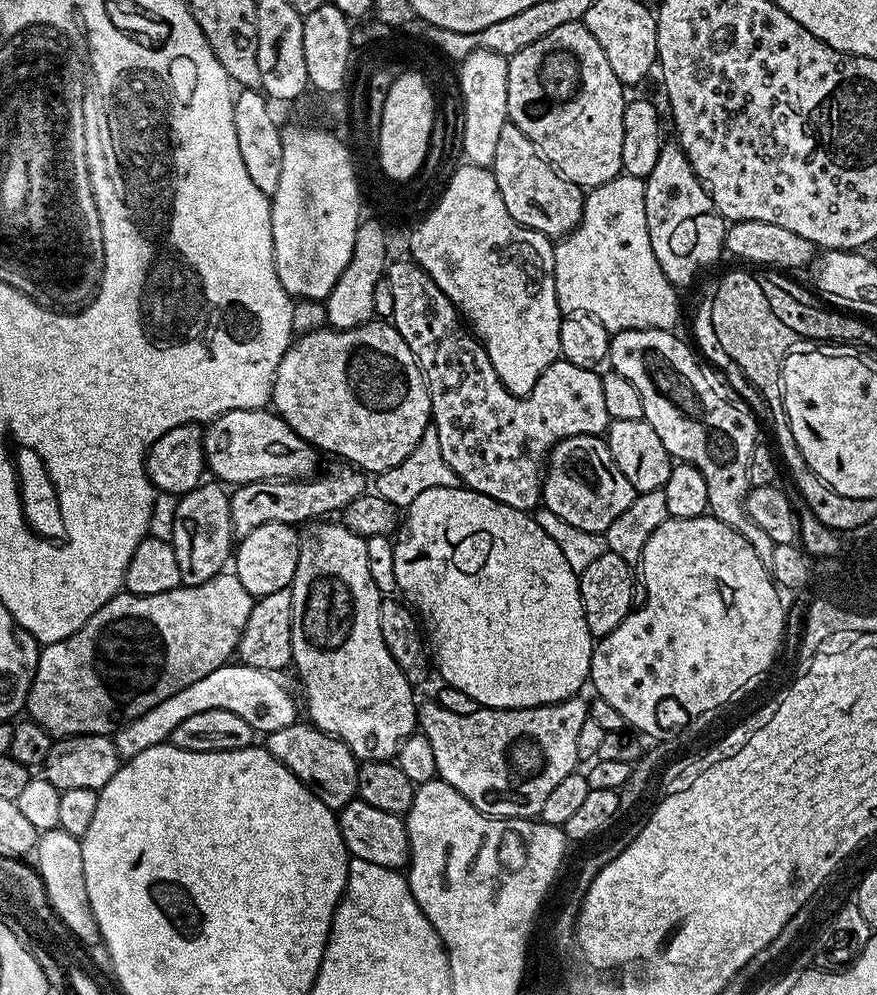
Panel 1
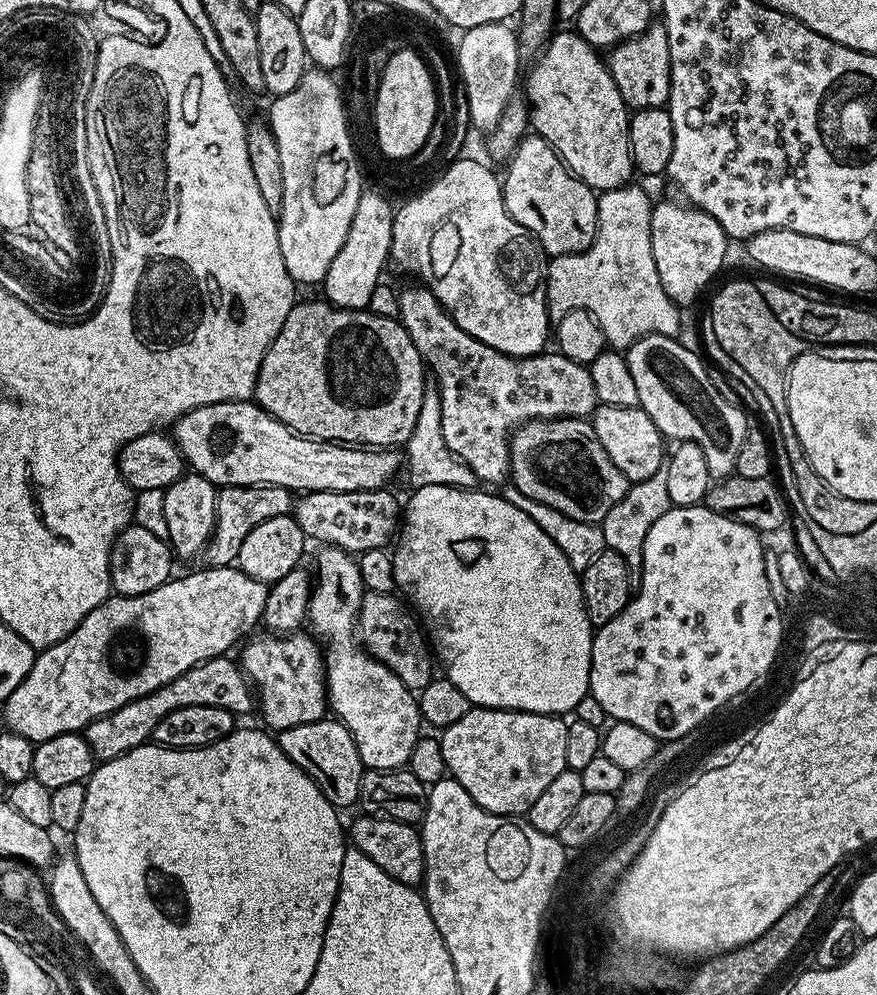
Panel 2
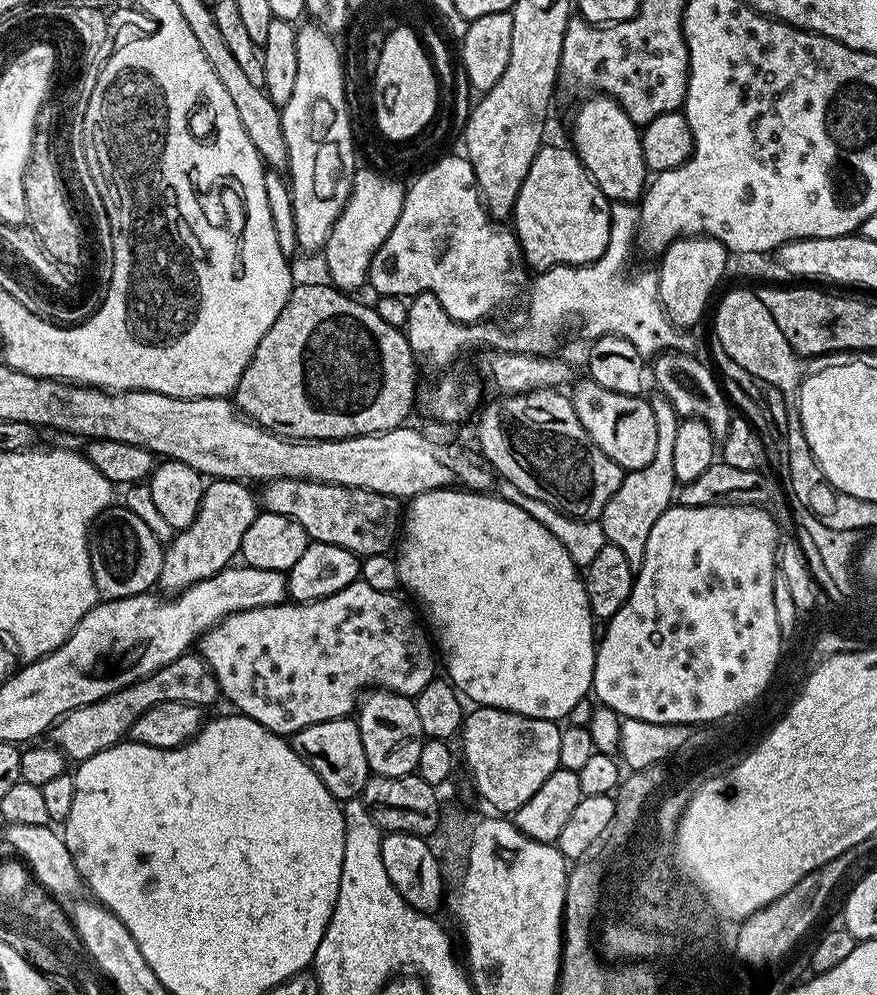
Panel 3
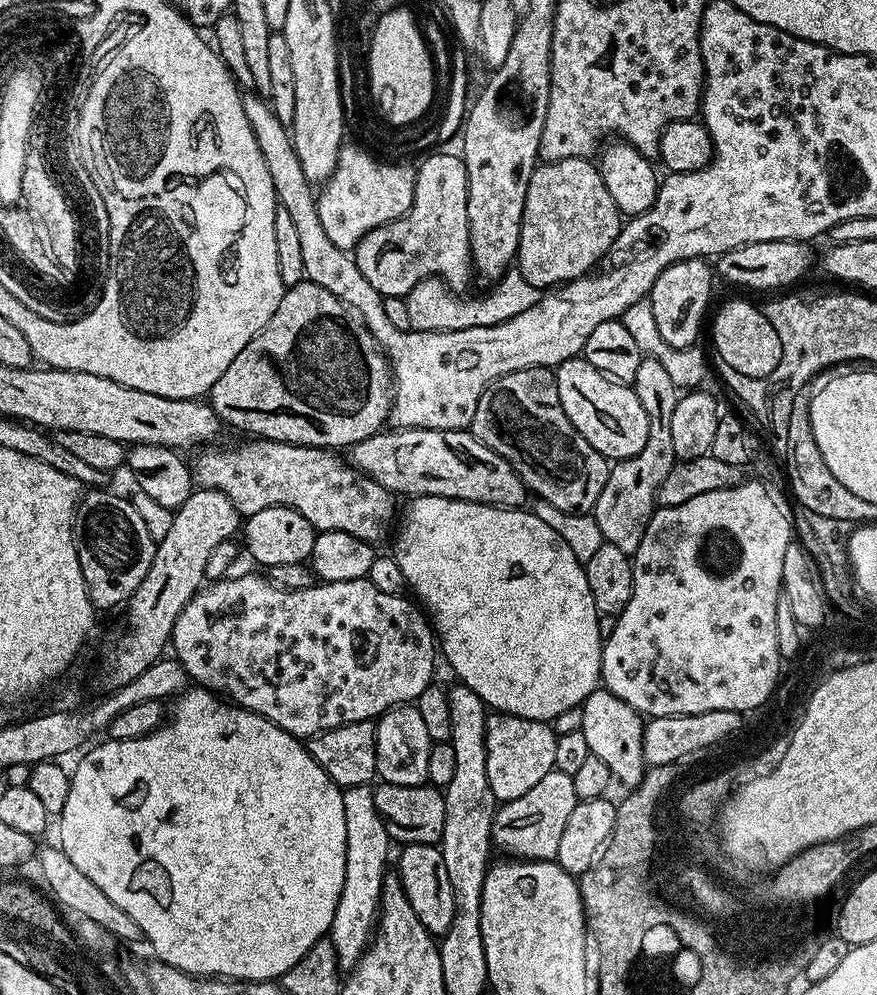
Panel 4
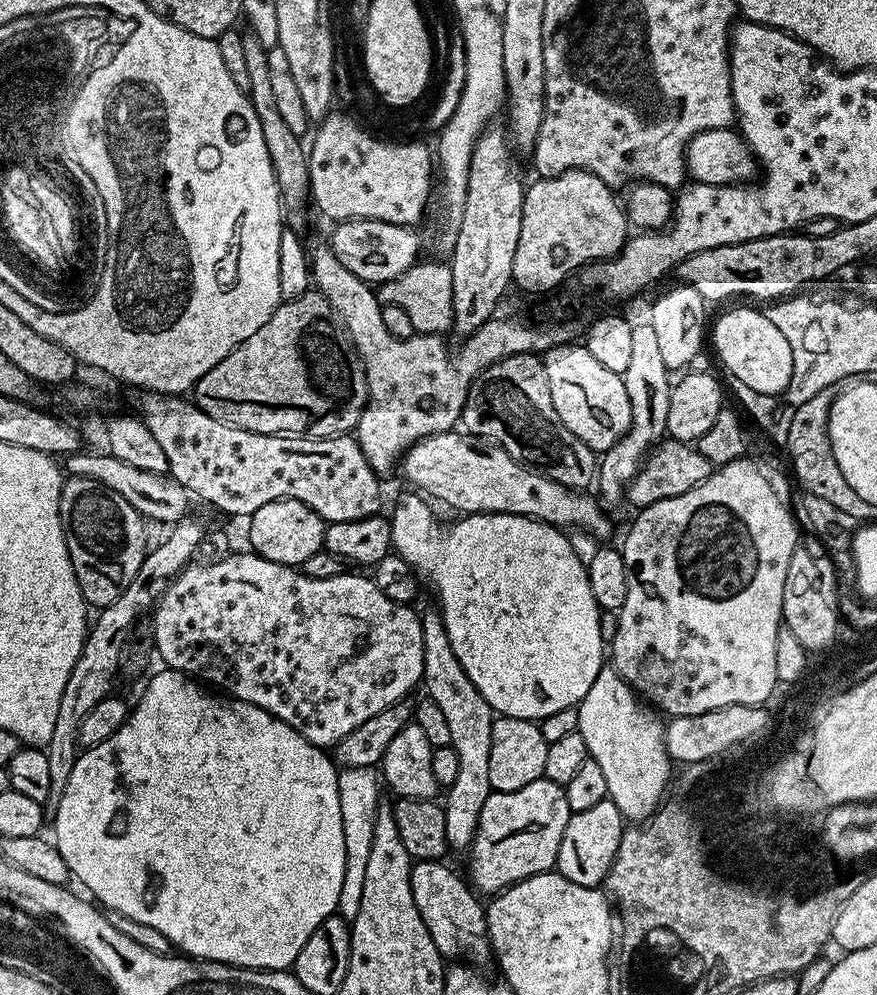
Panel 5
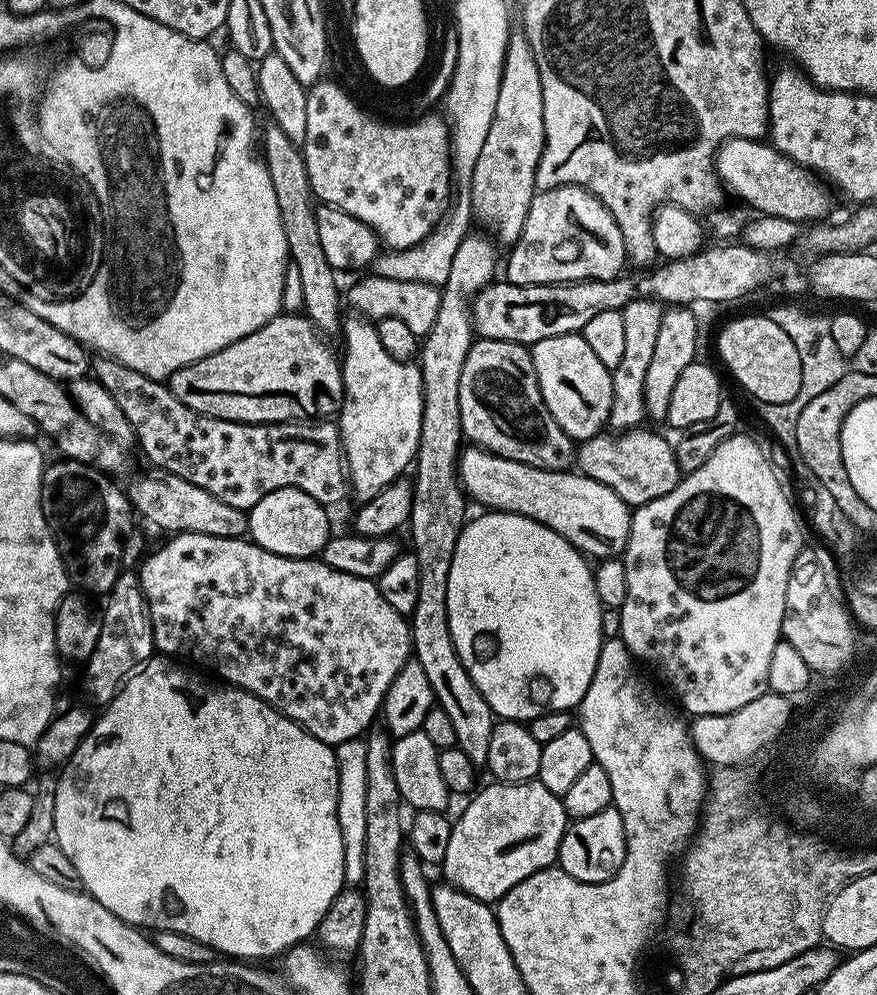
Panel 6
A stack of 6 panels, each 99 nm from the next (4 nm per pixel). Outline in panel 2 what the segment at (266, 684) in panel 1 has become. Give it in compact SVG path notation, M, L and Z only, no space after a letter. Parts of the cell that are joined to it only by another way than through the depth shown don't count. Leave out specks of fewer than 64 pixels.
M227 655L215 656L201 664L196 664L186 674L178 674L174 682L166 682L158 690L146 694L142 698L134 698L126 702L118 710L106 714L97 720L91 720L82 735L92 747L92 755L97 761L113 760L138 746L149 743L152 740L154 730L166 714L174 714L174 710L182 710L182 706L218 706L225 708L233 714L253 711L254 689L244 674L243 668L235 659Z

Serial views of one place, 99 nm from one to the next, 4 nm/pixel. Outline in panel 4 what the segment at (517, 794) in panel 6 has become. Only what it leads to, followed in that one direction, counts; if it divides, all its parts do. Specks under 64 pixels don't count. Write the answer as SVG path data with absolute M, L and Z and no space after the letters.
M553 770L542 778L542 782L522 798L503 801L497 807L496 817L492 823L492 843L497 849L509 852L509 857L516 860L550 860L555 861L558 854L558 841L562 839L562 829L570 819L576 805L574 782L570 774L562 774Z

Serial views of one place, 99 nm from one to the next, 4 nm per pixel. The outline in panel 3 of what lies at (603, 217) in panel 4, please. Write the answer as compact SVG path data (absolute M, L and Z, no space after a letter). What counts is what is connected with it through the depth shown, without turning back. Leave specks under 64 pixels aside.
M551 142L545 143L538 150L534 162L530 162L530 170L522 182L522 190L518 190L516 205L511 219L516 220L514 231L520 241L520 250L525 261L532 270L553 268L559 264L592 264L606 250L610 242L610 214L612 204L608 196L594 182L594 178L582 166L571 147L559 148Z

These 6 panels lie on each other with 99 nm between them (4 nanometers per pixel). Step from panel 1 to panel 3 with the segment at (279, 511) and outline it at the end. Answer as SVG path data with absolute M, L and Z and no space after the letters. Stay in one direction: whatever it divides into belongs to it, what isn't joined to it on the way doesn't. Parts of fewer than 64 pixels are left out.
M213 479L207 485L200 499L198 514L190 526L179 529L172 540L172 545L164 548L162 574L158 581L165 593L185 592L192 584L206 578L214 578L221 570L233 563L232 559L240 556L242 537L250 530L250 522L258 514L258 496L251 492L247 483L238 480Z

